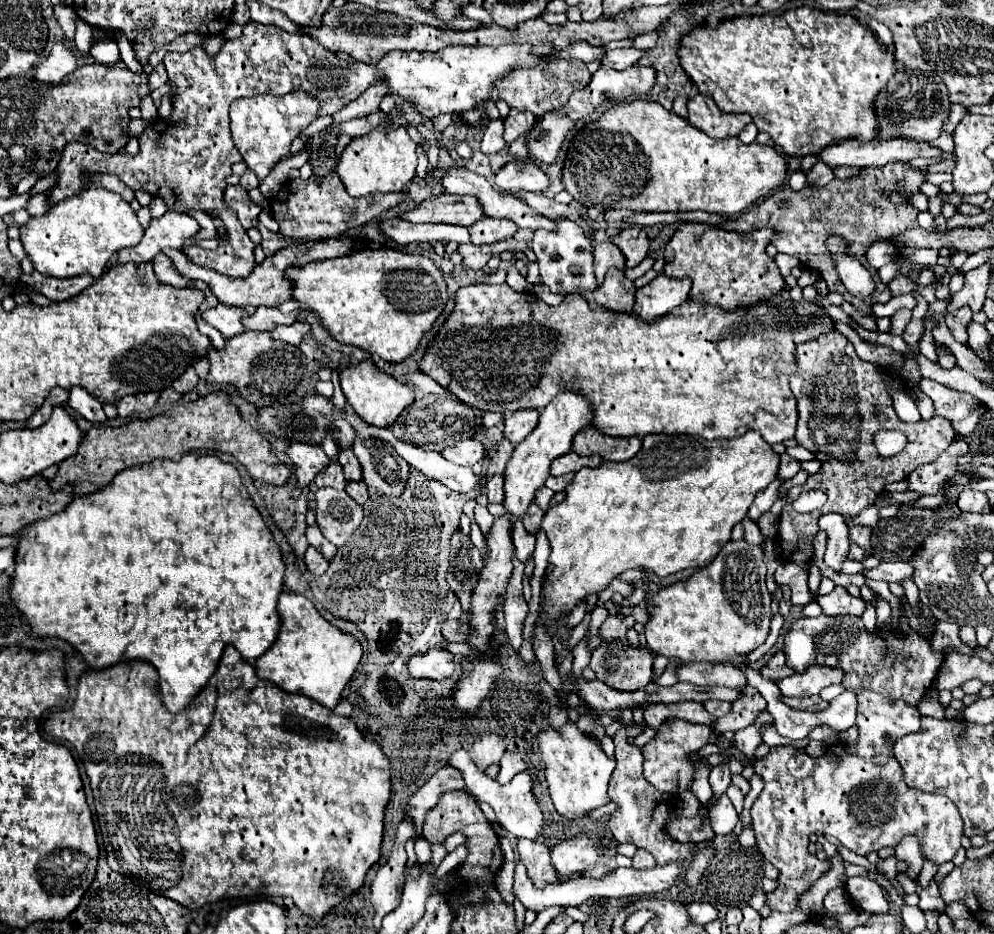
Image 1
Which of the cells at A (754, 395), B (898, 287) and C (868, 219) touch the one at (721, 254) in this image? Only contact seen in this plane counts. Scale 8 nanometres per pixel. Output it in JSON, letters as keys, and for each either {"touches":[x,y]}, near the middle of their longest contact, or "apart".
{"A":{"touches":[730,310]},"B":"apart","C":{"touches":[728,230]}}

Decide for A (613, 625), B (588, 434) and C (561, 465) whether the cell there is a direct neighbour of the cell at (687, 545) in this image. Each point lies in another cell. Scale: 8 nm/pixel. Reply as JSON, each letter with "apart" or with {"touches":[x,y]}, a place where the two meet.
{"A":"apart","B":{"touches":[626,460]},"C":{"touches":[588,466]}}

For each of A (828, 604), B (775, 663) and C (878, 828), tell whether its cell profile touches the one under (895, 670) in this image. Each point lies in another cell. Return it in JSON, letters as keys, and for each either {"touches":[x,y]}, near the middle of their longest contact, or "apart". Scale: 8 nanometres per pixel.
{"A":{"touches":[842,615]},"B":{"touches":[785,662]},"C":{"touches":[886,696]}}

